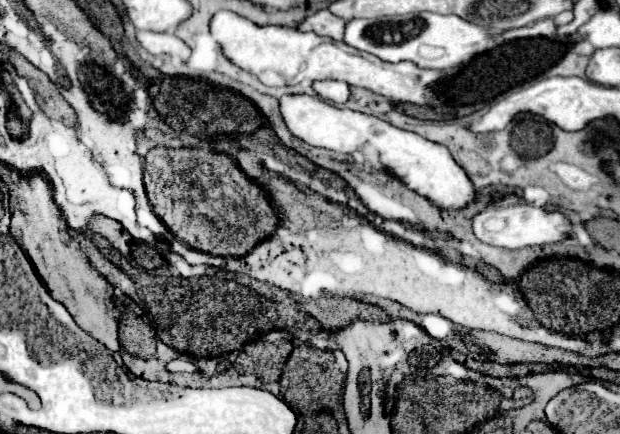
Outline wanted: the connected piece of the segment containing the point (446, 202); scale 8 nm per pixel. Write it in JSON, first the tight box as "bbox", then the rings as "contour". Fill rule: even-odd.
{"bbox":[281,96,477,210],"contour":[[[283,96],[281,114],[287,128],[303,142],[339,154],[359,152],[373,170],[385,170],[399,178],[409,190],[427,198],[439,210],[461,210],[475,202],[477,194],[465,170],[453,160],[443,144],[431,142],[415,132],[391,126],[385,120],[337,108],[315,96]]]}

